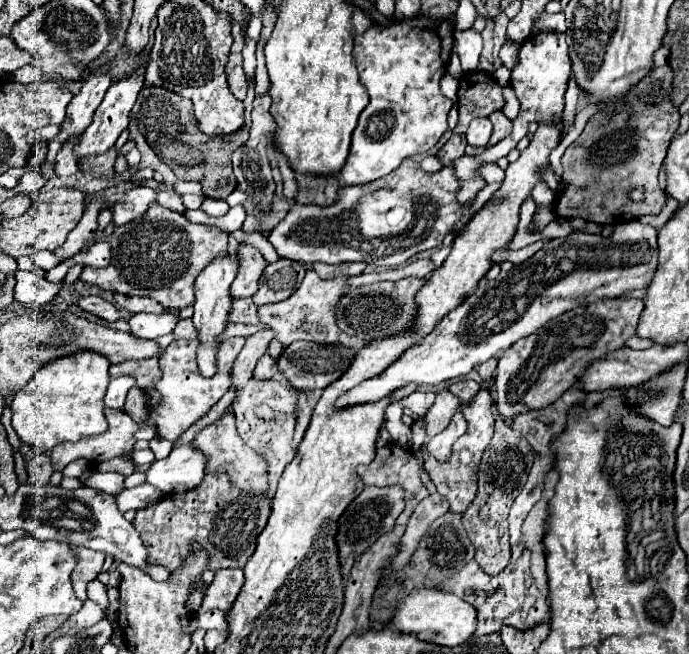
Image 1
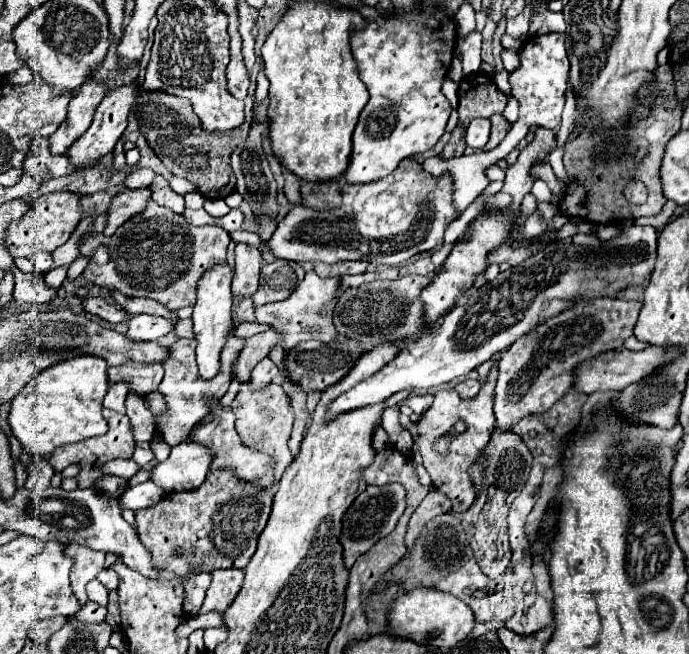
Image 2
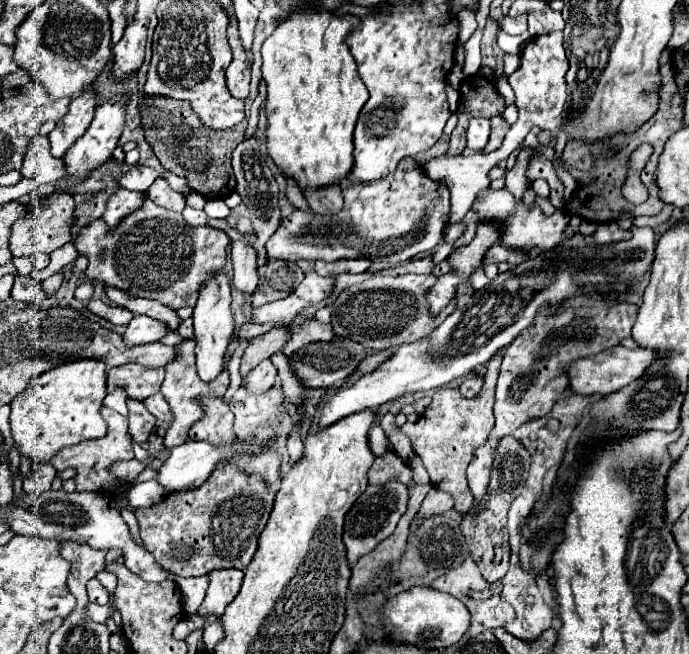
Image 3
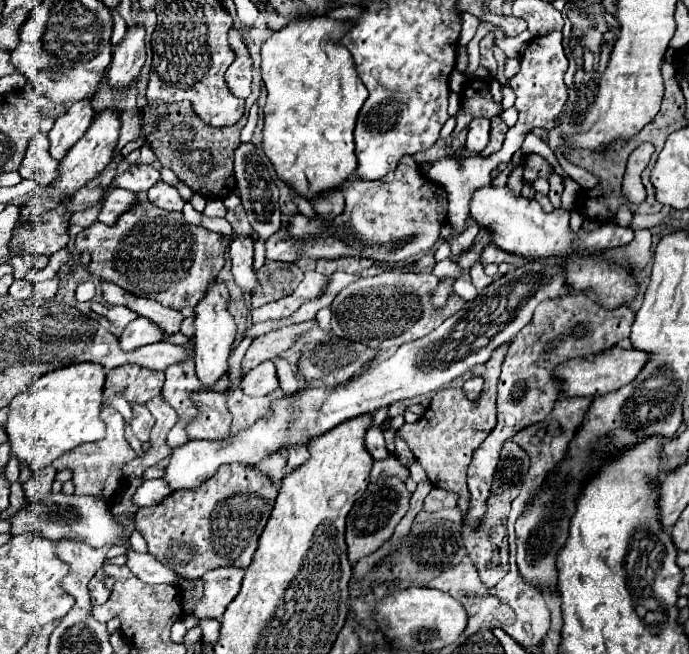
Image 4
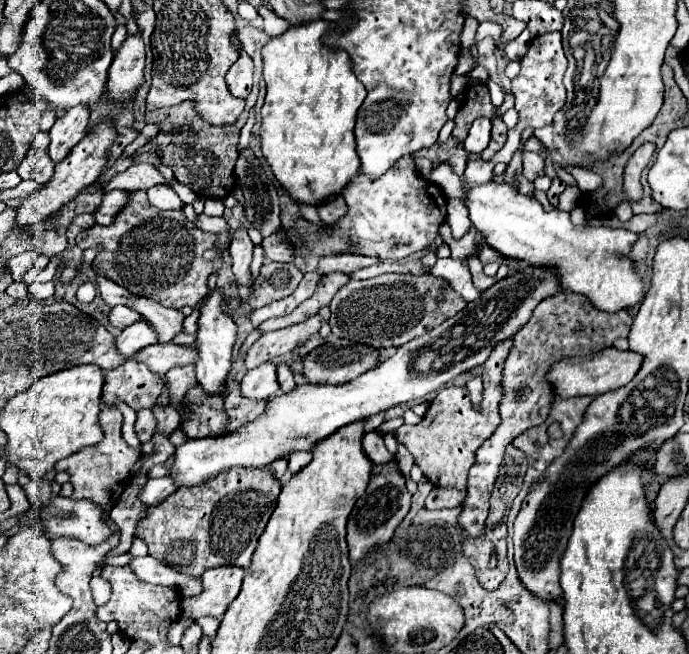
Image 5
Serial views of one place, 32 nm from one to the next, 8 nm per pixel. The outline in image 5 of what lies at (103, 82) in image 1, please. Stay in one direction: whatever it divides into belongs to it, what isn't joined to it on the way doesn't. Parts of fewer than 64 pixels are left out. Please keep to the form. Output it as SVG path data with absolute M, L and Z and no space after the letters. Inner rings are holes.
M74 106L56 120L52 130L48 132L50 136L48 152L54 162L66 158L66 154L82 140L88 122L90 122L90 110L86 106Z

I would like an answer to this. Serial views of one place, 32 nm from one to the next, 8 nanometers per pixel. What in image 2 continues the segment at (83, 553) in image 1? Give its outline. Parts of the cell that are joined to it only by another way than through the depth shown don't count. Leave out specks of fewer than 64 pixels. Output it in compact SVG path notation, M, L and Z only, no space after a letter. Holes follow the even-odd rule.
M68 544L66 554L70 554L74 558L74 568L70 572L70 582L72 582L72 590L76 594L76 598L80 600L80 604L84 604L86 598L86 584L90 580L94 580L100 570L104 568L104 552L94 552L86 546L78 546L78 544Z

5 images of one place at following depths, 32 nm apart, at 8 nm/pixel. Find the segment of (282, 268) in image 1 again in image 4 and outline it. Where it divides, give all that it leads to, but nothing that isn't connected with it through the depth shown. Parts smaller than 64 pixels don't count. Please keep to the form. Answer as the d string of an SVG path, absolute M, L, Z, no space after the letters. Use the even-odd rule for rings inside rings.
M266 260L258 270L258 286L252 292L252 308L286 298L302 282L304 272L292 262Z

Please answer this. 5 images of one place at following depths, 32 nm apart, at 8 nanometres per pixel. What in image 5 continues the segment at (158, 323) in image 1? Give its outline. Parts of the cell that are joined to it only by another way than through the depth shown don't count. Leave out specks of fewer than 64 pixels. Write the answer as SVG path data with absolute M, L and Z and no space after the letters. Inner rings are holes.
M138 320L122 330L122 334L116 338L116 346L122 354L128 356L148 344L154 344L156 340L158 340L158 334L154 334L154 330L150 330L150 324L146 320Z

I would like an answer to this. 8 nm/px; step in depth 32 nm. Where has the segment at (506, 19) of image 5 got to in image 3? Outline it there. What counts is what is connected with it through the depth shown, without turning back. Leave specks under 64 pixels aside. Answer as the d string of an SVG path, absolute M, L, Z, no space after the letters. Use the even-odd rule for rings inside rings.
M522 14L522 16L516 16L516 18L510 18L510 16L504 16L498 24L504 28L504 30L510 30L510 34L514 34L514 36L518 36L518 34L522 34L524 30L528 30L528 20L526 20L528 16L526 14Z

